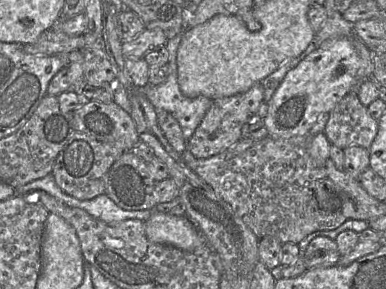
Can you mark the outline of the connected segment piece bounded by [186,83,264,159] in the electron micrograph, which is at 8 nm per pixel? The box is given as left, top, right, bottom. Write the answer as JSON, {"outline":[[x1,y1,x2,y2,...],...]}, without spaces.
{"outline":[[261,83,253,85,248,91,229,97,212,99,213,103,206,112,202,121,187,140,186,148,197,159,206,159,214,156,241,139,242,127,254,114,264,99]]}

